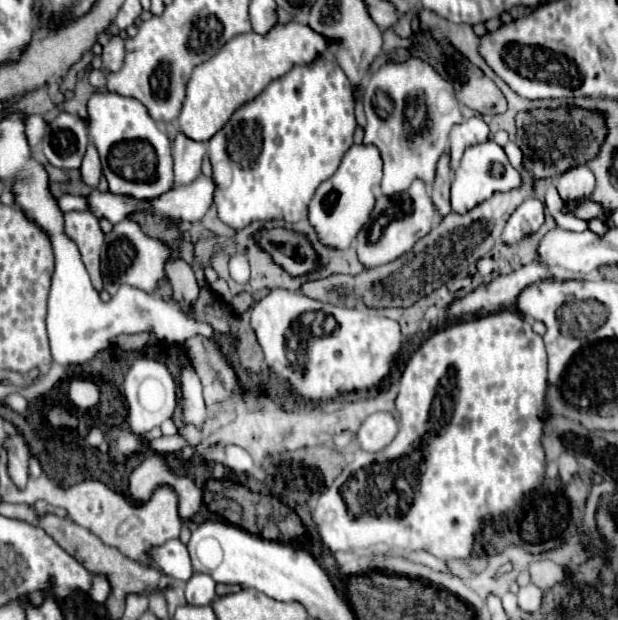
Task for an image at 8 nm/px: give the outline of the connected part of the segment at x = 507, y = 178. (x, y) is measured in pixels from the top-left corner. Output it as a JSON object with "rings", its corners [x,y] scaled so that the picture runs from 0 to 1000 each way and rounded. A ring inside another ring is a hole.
{"rings":[[[788,224],[785,231],[765,234],[749,247],[746,266],[736,276],[730,295],[730,334],[736,344],[756,344],[804,308],[824,308],[843,302],[843,292],[846,292],[843,279],[824,263],[814,237],[807,237],[798,224]]]}

